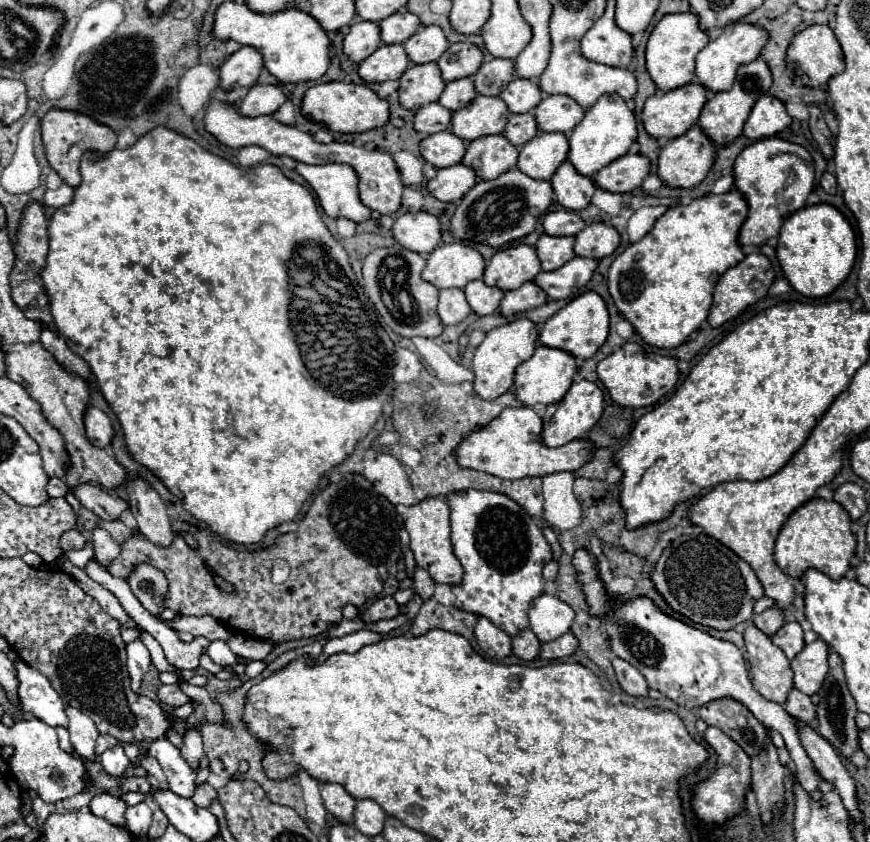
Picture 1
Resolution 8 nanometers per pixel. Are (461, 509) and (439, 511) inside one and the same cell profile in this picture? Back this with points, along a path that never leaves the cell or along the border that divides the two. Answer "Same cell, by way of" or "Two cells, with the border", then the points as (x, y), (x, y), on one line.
Two cells, with the border (446, 499), (451, 511), (451, 542), (454, 548), (454, 555), (460, 560), (463, 567), (462, 582), (460, 585), (452, 586)

